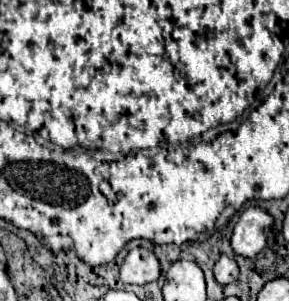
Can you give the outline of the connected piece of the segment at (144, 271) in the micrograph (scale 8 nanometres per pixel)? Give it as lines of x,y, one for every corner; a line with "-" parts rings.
146,247
132,249
124,259
120,277
124,283
136,283
136,285
146,285
150,281
156,281
160,277
160,263
154,251

